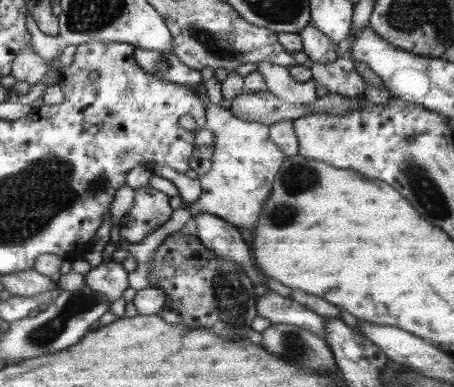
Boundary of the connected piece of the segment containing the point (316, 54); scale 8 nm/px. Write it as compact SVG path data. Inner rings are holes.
M308 24L299 35L302 39L303 51L308 55L309 60L316 63L332 63L339 58L338 46L314 24Z

